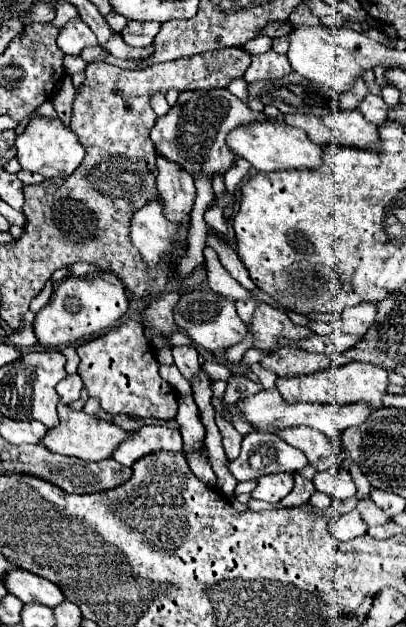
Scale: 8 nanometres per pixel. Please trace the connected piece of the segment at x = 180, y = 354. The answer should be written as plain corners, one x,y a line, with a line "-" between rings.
173,346
171,350
173,350
175,366
181,370
185,380
191,380
199,372
199,362
197,362
199,352
193,346

